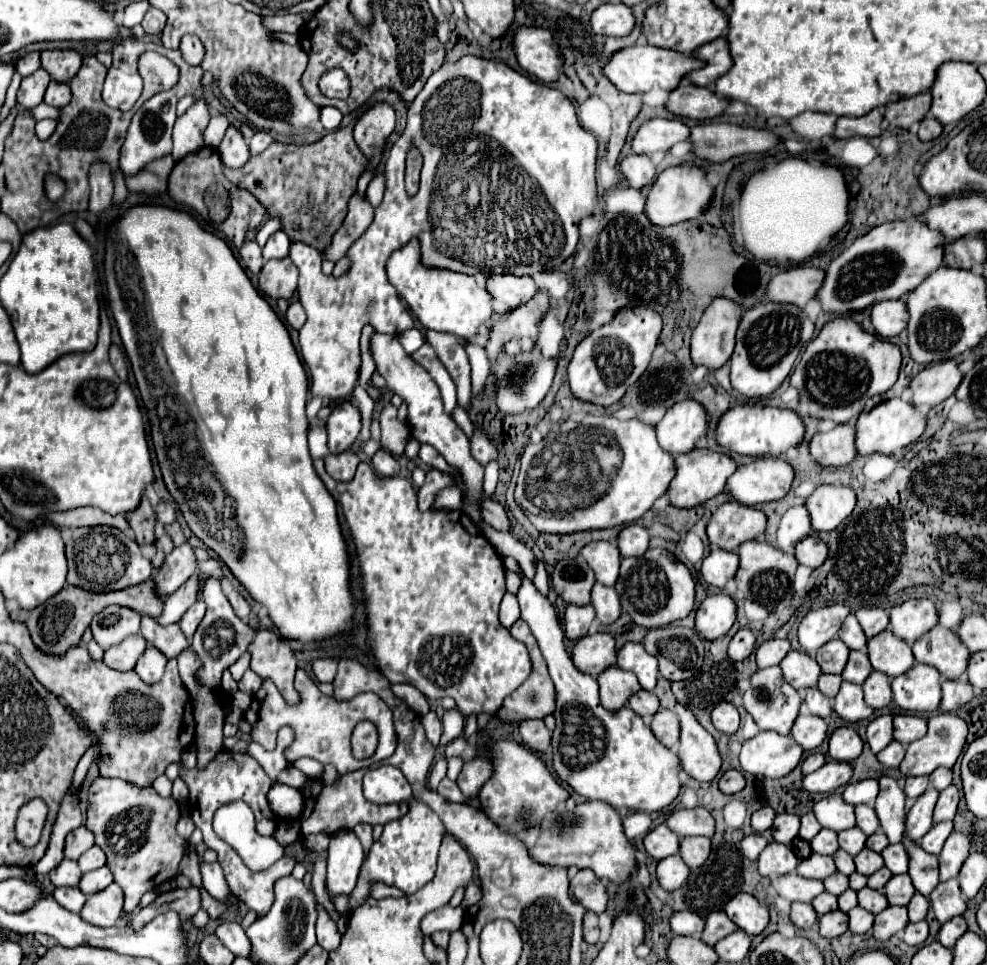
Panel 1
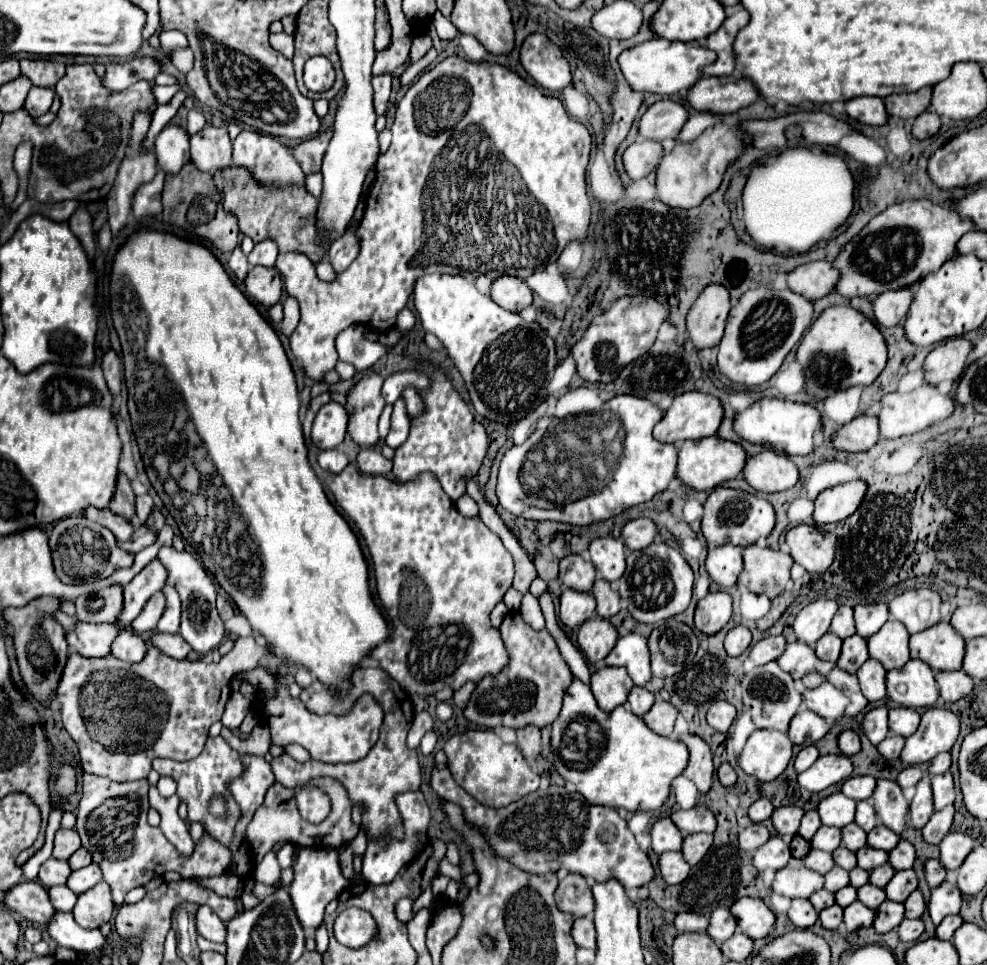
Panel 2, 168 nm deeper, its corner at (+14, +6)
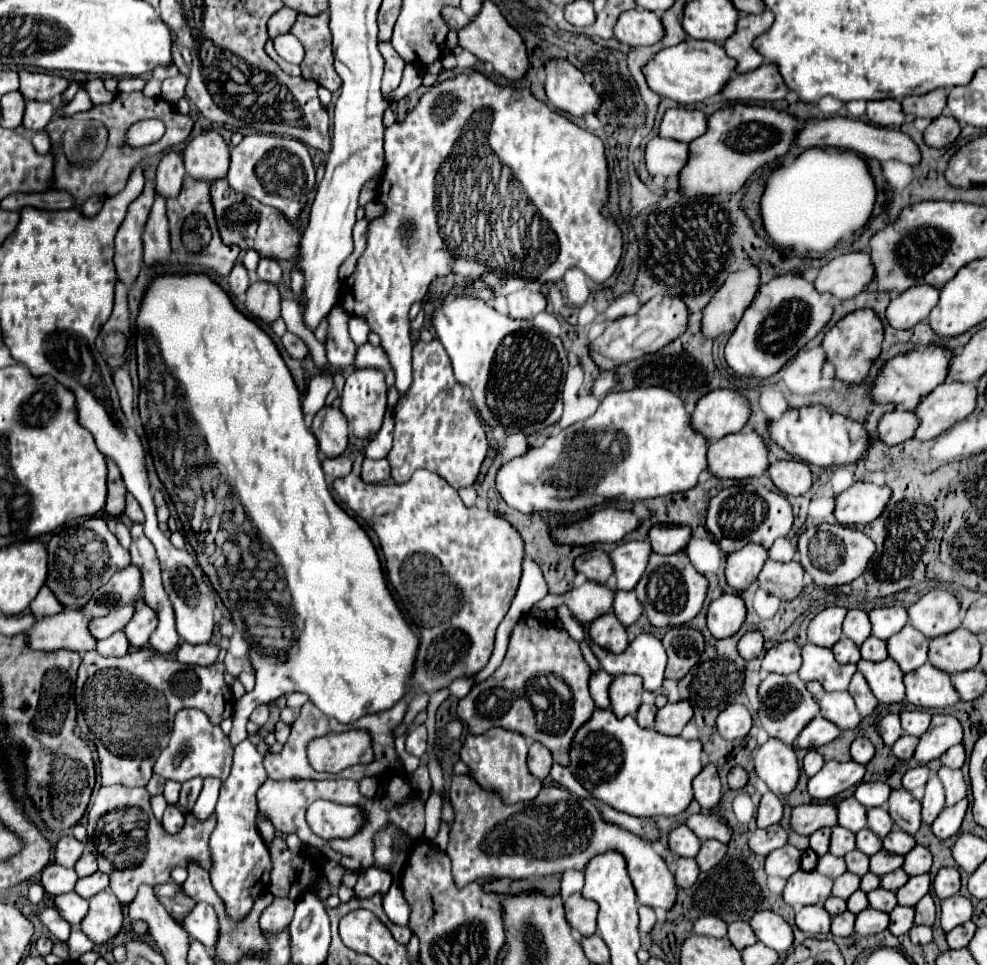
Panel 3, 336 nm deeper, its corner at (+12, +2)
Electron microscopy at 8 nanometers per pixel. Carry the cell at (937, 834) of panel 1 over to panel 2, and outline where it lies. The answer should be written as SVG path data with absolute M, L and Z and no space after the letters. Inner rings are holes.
M950 804L950 806L944 808L944 810L934 812L932 818L928 820L928 824L922 828L924 840L926 840L928 844L940 844L940 840L950 832L952 820L954 820L954 804Z

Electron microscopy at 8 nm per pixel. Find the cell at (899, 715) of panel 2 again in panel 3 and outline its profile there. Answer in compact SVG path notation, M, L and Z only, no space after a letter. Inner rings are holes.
M904 710L904 712L900 712L904 734L922 736L930 726L930 716L932 714L924 712L924 710Z

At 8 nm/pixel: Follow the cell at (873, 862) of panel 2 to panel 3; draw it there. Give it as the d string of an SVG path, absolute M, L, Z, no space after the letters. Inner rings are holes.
M880 850L874 856L870 856L870 872L876 874L876 876L884 876L884 874L900 868L902 866L902 860L904 860L904 856L898 856L898 854Z

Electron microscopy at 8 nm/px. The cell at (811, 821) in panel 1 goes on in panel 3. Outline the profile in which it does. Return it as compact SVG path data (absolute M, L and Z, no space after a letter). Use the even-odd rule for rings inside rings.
M818 828L812 836L810 836L810 848L818 854L824 856L828 852L830 846L830 828Z

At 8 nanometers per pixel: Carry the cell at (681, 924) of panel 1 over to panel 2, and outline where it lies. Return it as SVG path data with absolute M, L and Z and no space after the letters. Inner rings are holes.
M680 912L674 920L674 926L680 932L706 932L708 930L708 918L694 912Z

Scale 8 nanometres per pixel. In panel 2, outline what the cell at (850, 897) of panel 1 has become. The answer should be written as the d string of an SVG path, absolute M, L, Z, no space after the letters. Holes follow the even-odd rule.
M846 886L846 888L836 892L836 904L842 906L842 908L850 906L856 898L858 898L858 894L856 894L856 888L852 888L852 886Z

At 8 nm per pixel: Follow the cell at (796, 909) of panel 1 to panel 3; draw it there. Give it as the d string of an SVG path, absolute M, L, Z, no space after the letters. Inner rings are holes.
M804 906L796 914L796 926L806 934L828 934L830 932L830 914L822 906Z

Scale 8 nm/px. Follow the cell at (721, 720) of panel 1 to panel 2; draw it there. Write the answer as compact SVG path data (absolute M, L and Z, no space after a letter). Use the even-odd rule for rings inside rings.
M714 702L708 710L708 724L716 730L716 732L728 732L728 728L732 726L734 718L736 718L736 708L728 702Z

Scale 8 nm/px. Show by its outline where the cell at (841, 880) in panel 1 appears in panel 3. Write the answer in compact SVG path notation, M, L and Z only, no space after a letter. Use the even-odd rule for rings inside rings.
M844 872L838 878L834 878L834 886L832 886L832 894L838 898L848 898L850 894L854 894L860 888L860 878L856 874Z

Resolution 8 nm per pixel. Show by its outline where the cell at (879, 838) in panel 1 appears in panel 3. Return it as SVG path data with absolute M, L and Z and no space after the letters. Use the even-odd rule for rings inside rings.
M892 830L886 838L882 838L882 844L884 844L884 850L894 854L908 854L916 846L914 838L902 830Z

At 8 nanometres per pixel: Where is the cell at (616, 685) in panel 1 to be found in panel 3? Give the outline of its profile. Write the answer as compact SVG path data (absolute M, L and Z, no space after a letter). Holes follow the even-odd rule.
M634 674L614 676L610 684L610 710L622 718L628 714L636 714L642 696L642 678Z

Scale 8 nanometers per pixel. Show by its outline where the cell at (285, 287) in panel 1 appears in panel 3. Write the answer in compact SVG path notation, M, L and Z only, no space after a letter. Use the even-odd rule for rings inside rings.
M254 282L246 292L246 308L264 322L280 318L280 292L270 282Z

